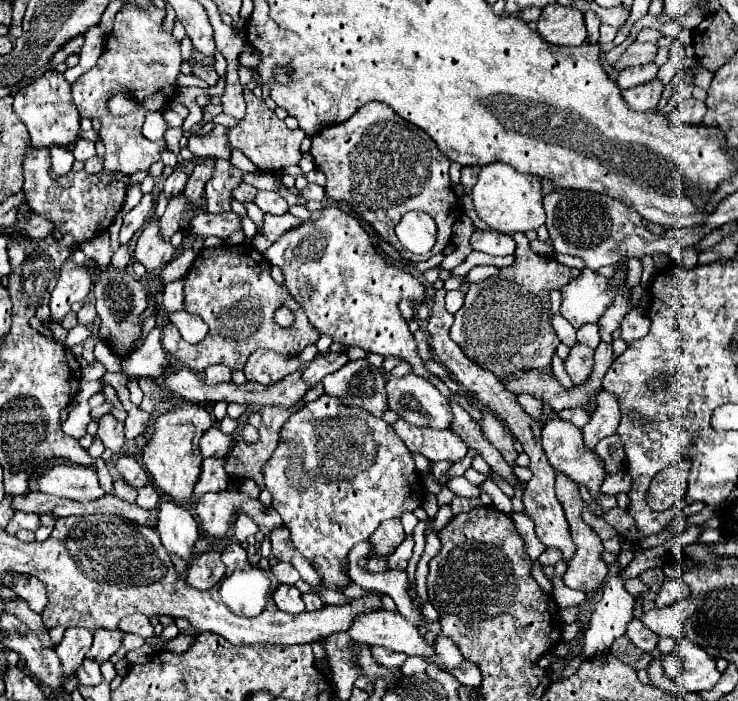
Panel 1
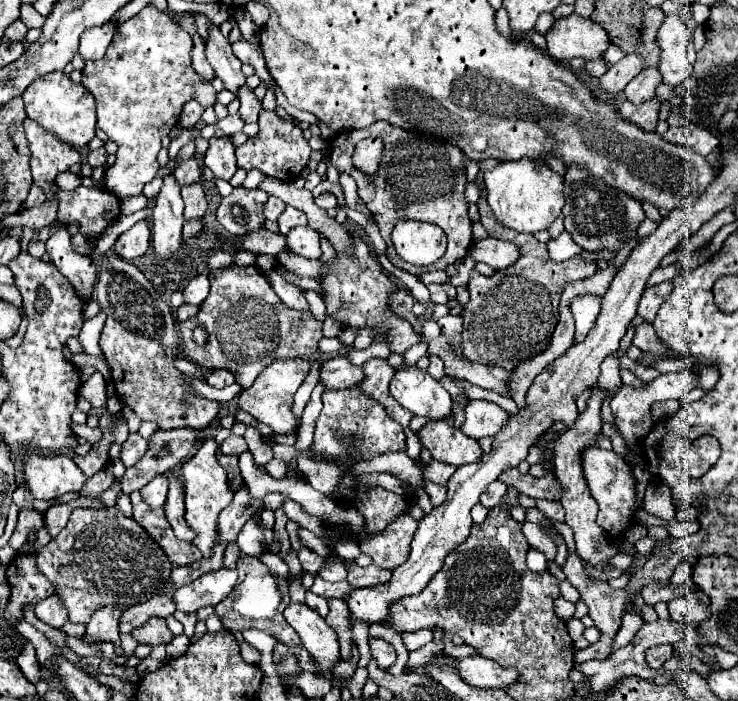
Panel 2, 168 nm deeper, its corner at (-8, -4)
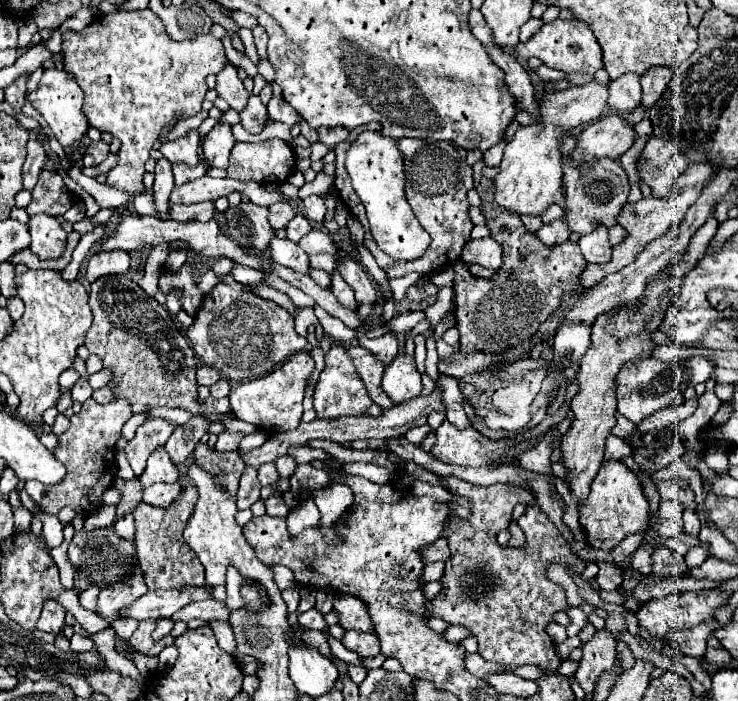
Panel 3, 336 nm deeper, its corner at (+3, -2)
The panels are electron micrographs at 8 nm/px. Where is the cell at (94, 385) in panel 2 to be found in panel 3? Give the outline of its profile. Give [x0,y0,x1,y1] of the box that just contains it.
[25,399,133,515]

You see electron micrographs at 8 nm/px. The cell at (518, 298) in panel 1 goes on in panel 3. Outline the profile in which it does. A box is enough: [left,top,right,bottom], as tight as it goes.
[455,161,587,353]

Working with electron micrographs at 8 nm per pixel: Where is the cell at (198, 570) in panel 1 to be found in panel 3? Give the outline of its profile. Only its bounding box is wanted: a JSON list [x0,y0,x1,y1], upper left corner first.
[121,587,209,621]

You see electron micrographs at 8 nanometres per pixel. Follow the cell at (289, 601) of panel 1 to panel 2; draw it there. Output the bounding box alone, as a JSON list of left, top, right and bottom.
[284,603,338,669]

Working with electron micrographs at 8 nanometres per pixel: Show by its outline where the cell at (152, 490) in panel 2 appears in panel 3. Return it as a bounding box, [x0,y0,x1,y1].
[143,483,183,507]

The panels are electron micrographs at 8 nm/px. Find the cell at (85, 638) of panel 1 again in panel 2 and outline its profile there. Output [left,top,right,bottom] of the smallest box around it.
[82,605,122,643]

